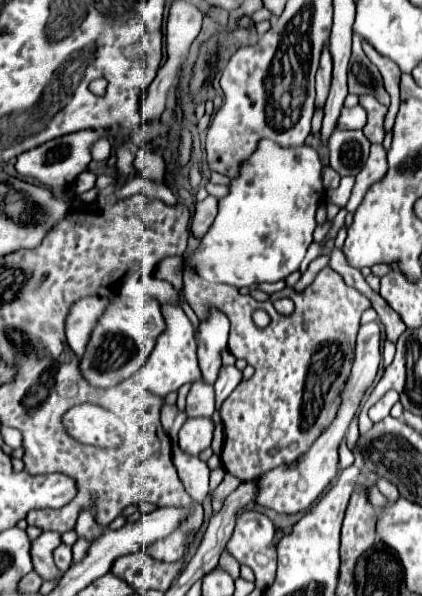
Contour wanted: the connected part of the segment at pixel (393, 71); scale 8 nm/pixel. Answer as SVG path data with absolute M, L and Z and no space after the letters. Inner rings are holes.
M363 41L363 49L365 49L367 57L371 59L371 63L375 63L377 69L381 71L385 91L391 95L391 105L389 105L389 111L387 111L387 115L385 115L385 123L383 123L385 133L389 133L391 127L393 127L393 121L395 121L397 109L399 109L399 79L401 79L401 71L399 71L399 67L397 67L391 59L379 55L379 53L377 53L367 41Z

